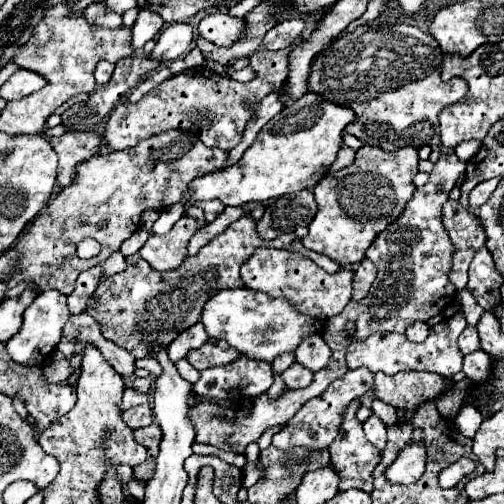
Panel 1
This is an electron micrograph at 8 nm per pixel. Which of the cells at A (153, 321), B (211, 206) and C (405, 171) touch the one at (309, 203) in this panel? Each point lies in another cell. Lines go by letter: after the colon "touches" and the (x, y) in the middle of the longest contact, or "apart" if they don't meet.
A: touches (260, 236)
B: apart
C: touches (317, 207)

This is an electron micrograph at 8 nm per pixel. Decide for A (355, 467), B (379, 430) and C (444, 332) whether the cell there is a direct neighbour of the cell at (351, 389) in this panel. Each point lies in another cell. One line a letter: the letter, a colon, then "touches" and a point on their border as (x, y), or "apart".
A: touches (342, 420)
B: apart
C: touches (363, 366)

